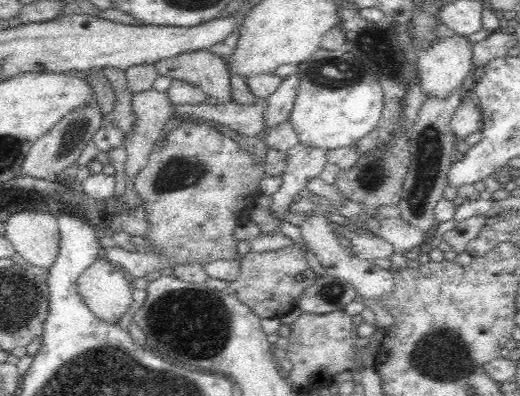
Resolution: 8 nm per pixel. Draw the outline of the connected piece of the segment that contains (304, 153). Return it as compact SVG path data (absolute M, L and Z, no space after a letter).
M298 142L287 151L287 166L282 174L284 183L273 195L273 214L283 214L299 198L306 184L320 176L327 163L328 149L312 143Z

